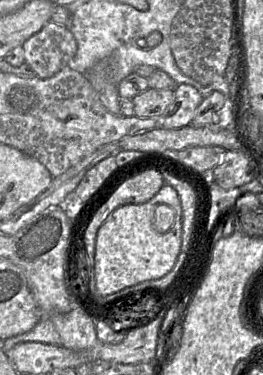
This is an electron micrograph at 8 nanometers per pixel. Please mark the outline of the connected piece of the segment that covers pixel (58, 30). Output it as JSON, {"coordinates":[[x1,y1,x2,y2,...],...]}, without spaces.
{"coordinates":[[50,21,24,42,23,50,35,76,48,79,74,58,77,42,69,28]]}

